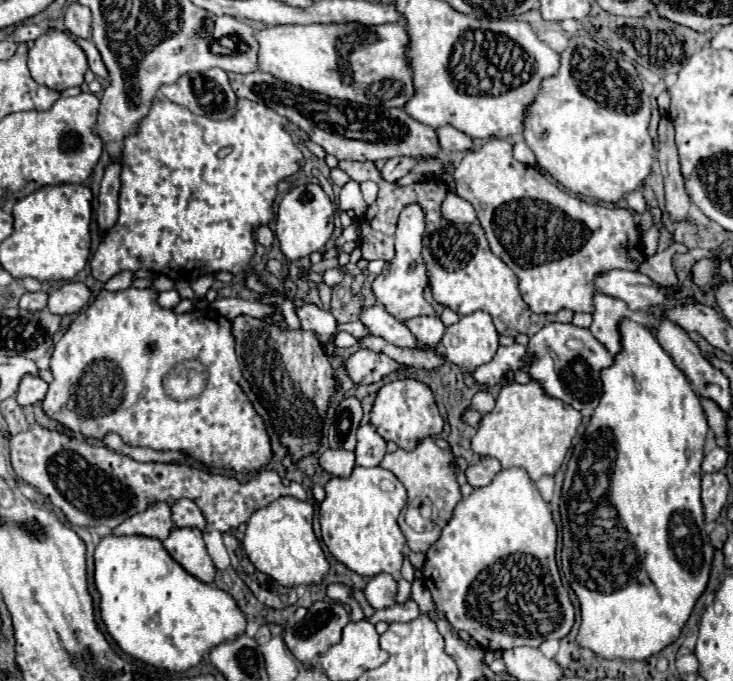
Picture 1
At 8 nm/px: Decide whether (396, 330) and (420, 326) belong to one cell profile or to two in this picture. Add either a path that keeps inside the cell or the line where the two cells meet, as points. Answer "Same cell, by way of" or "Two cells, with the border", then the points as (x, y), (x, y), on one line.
Two cells, with the border (404, 323), (404, 325), (406, 325), (406, 327), (408, 327), (408, 329), (422, 343), (437, 346), (440, 345)

